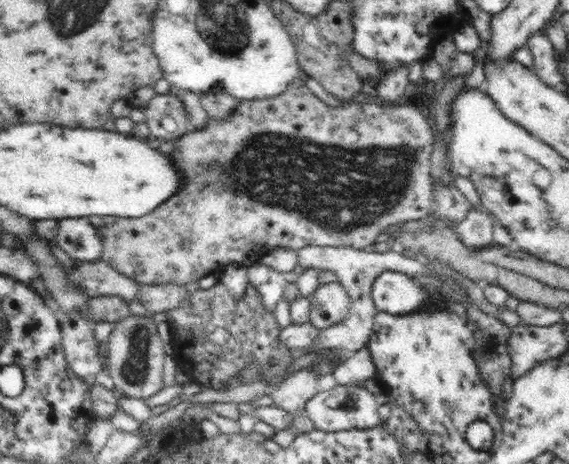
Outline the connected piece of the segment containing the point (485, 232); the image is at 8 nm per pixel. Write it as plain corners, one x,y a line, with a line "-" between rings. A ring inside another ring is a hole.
470,207
470,211
466,213
464,221
460,221
455,227
458,240
464,242
466,248
470,250
478,250
486,248
487,245
493,245
495,242
492,237
493,224
496,224
498,219
493,213
487,210
475,210

